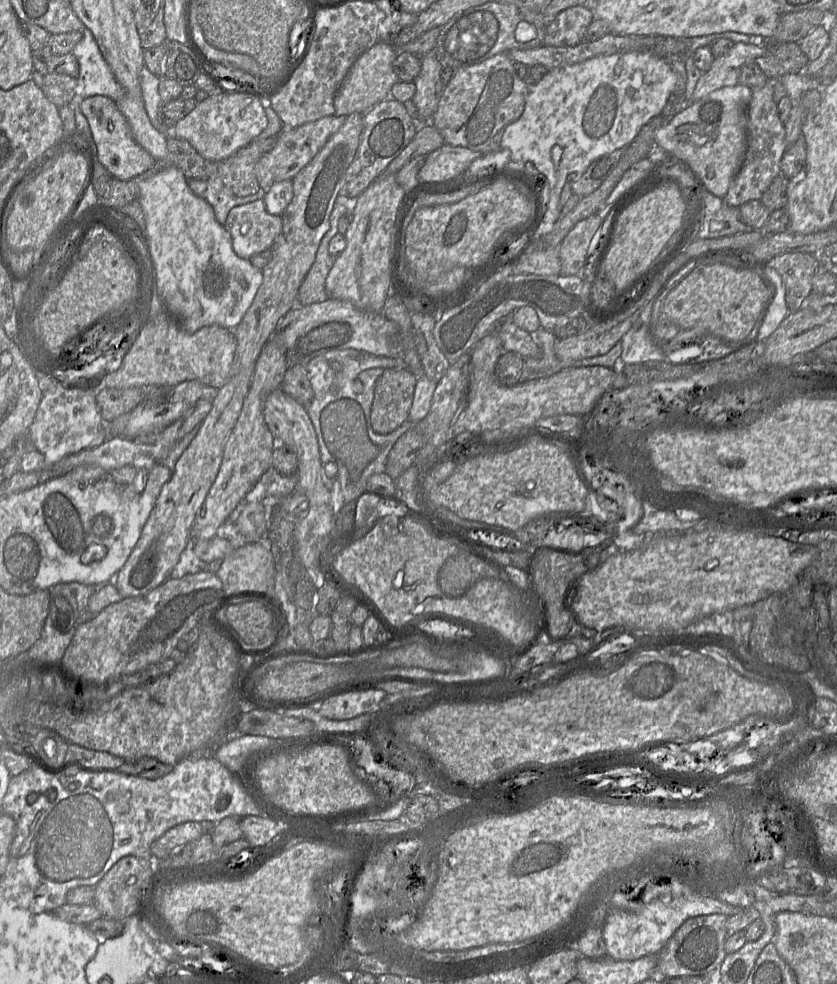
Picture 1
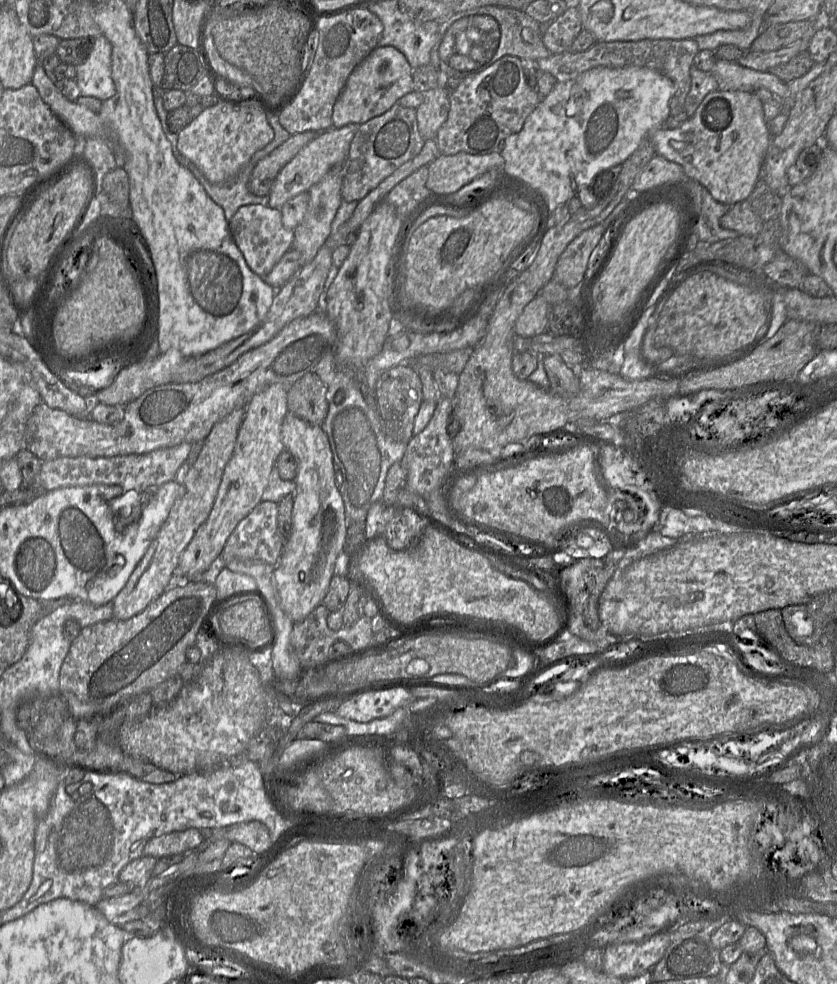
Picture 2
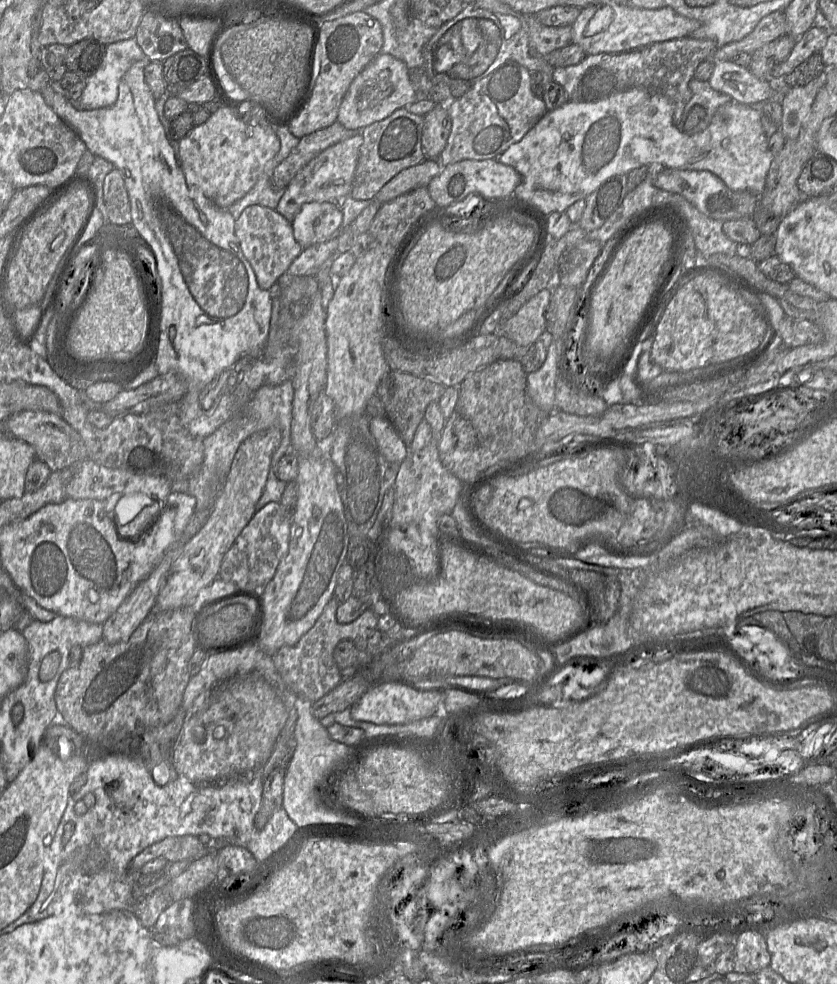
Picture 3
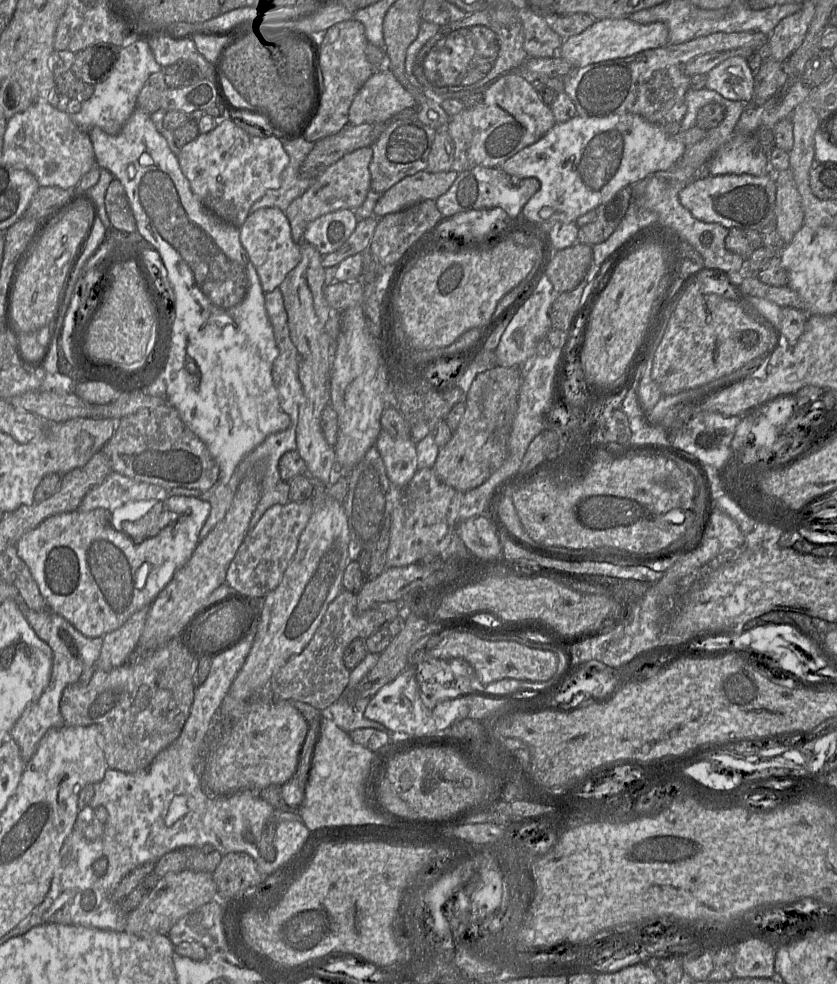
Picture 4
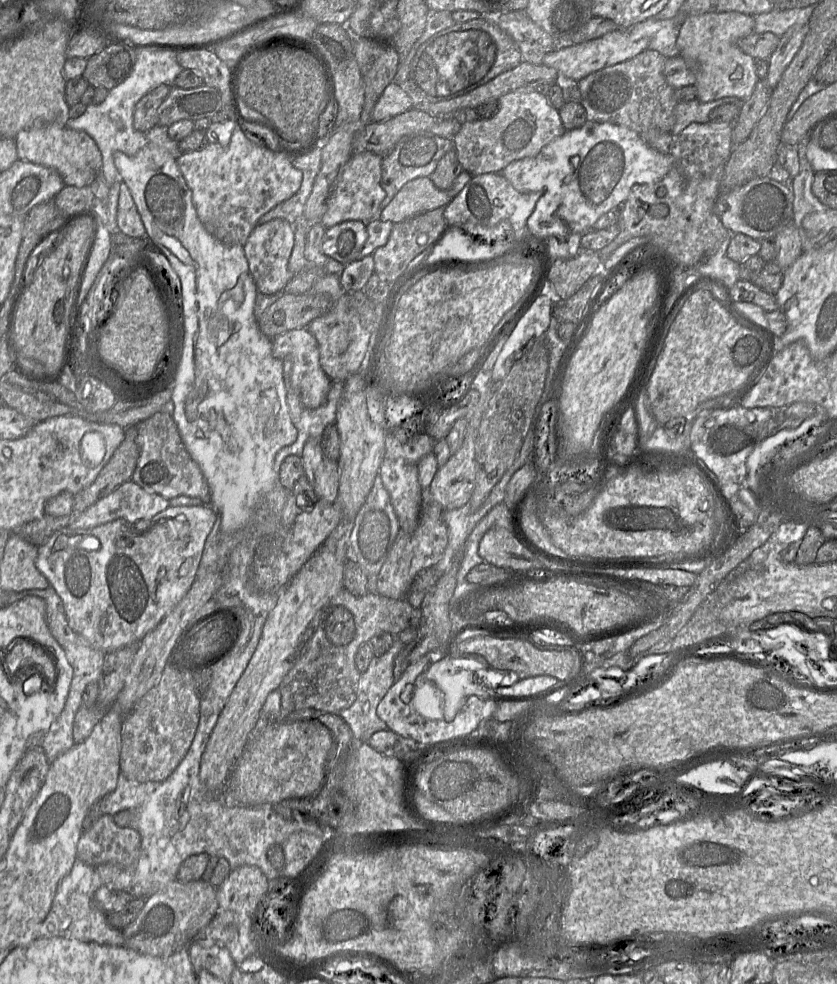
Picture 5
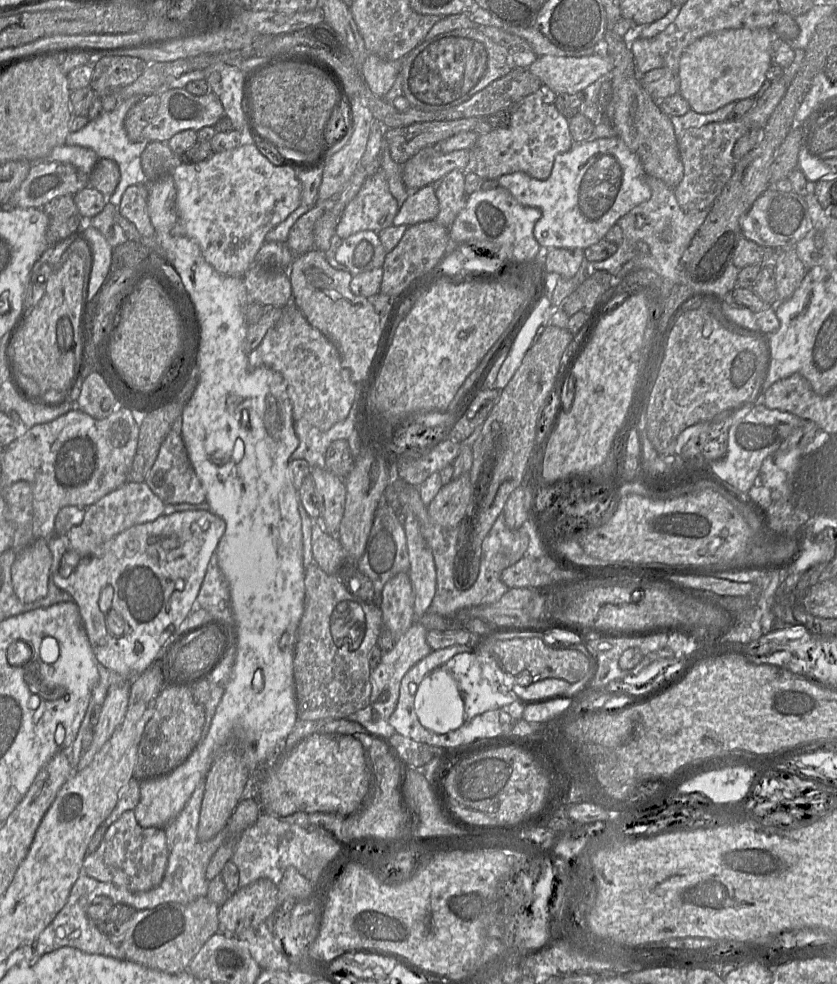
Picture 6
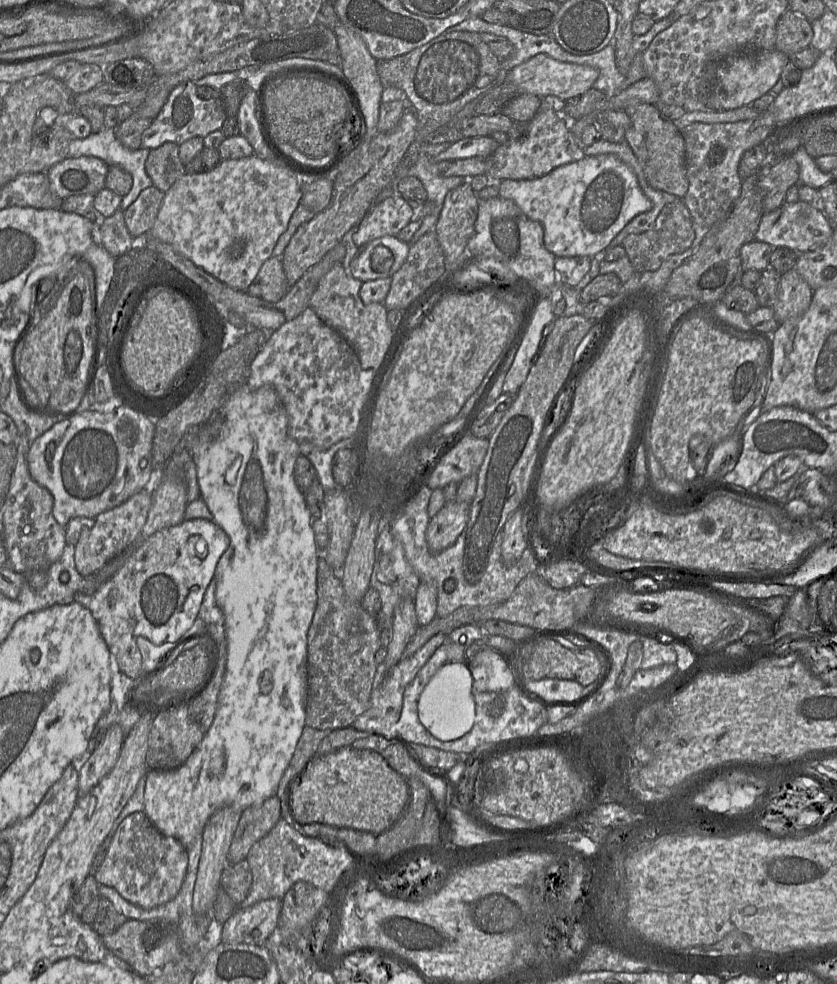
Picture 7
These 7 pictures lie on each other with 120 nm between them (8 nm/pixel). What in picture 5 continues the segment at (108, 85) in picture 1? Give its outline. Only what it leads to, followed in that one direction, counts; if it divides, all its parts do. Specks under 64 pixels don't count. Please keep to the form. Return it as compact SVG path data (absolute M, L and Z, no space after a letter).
M139 49L136 52L136 63L133 71L121 84L108 91L106 99L99 105L90 104L80 117L69 118L66 126L73 130L86 132L98 146L102 156L102 177L110 187L114 183L123 182L115 167L113 154L116 151L128 156L134 156L148 142L145 132L136 130L133 126L135 105L148 92L161 84L174 86L174 81L183 67L177 61L177 53L168 49Z

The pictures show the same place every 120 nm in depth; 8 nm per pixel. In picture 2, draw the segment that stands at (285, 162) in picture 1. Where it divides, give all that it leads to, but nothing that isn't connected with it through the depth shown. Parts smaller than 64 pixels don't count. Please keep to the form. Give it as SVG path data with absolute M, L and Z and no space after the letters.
M349 123L339 128L331 127L324 130L318 137L303 147L277 175L268 195L268 206L281 209L291 198L302 192L308 192L311 186L319 182L335 164L345 163L349 155L351 142L359 125L357 123Z

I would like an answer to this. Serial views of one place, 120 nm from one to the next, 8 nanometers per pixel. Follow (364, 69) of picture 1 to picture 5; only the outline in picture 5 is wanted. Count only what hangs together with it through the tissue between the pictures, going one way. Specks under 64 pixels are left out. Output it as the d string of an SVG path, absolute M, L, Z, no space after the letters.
M391 82L383 91L375 104L371 120L374 122L386 121L413 107L413 99L396 82Z

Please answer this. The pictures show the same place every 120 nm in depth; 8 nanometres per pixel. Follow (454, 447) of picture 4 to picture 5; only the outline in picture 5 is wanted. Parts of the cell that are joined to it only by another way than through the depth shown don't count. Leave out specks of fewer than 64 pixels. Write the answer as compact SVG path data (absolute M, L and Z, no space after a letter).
M467 422L467 432L461 447L450 456L445 465L438 468L430 484L429 491L431 496L444 510L462 507L468 503L472 496L477 478L476 437L477 431L473 431Z

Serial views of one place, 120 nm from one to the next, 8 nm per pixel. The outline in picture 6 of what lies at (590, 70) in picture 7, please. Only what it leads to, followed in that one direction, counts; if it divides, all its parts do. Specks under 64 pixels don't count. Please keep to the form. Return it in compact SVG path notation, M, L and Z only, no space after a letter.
M605 54L582 57L543 55L527 68L556 94L583 91L600 78L608 78L613 63Z

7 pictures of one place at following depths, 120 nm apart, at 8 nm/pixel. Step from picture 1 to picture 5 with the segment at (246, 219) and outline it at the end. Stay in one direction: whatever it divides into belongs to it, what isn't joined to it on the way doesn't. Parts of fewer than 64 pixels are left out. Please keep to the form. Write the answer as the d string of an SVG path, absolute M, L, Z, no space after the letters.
M273 219L255 226L243 247L258 292L266 295L276 294L283 291L293 278L294 275L289 270L289 259L294 243L293 225L284 219Z

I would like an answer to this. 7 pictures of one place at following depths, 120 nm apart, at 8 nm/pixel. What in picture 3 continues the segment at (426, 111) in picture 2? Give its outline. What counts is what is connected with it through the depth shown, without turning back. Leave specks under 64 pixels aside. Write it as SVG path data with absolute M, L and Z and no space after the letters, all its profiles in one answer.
M436 104L423 116L422 147L426 158L437 160L446 147L451 132L447 105Z

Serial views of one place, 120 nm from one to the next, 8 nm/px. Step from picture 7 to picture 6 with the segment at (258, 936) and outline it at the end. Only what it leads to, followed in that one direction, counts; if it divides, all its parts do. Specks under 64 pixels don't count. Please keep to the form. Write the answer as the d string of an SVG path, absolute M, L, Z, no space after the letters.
M260 878L248 886L239 888L231 897L219 907L218 930L226 937L234 939L234 935L246 930L247 927L257 927L264 921L273 921L280 917L278 911L278 886L267 878Z

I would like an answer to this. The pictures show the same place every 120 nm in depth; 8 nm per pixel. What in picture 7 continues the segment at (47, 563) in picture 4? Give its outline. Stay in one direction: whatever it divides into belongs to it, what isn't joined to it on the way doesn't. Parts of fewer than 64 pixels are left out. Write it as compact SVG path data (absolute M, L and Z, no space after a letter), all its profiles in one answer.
M184 520L178 525L161 529L148 538L139 539L125 550L126 560L114 576L92 594L74 595L74 602L90 610L111 655L126 676L137 681L160 671L160 666L174 653L175 645L185 637L183 635L197 618L204 593L228 546L228 536L214 521Z

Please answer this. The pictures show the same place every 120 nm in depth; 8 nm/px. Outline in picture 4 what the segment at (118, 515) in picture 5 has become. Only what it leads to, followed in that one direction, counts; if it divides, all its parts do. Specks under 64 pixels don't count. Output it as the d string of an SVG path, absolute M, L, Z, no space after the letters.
M115 471L102 483L87 492L78 510L87 512L102 508L110 512L128 502L167 499L167 489L158 485L139 482Z

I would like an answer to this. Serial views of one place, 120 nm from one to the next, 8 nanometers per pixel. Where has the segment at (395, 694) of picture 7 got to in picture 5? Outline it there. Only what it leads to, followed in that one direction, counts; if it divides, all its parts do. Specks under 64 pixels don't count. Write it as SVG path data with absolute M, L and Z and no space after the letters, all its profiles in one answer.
M394 636L391 648L381 656L374 656L366 671L362 672L358 681L358 696L351 706L339 712L339 715L349 725L353 736L363 742L368 742L377 731L388 729L386 723L377 715L377 707L388 690L394 684L395 658L405 644Z

